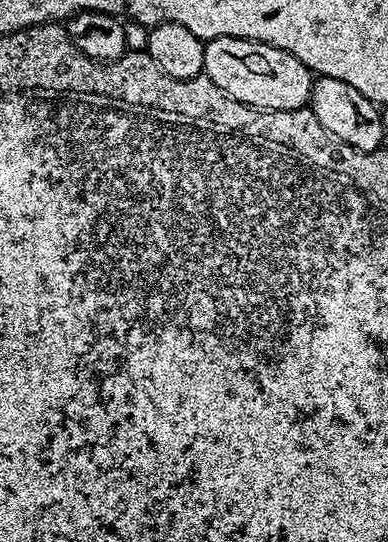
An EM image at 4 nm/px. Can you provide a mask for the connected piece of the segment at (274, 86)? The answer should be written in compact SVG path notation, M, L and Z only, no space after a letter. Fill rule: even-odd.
M218 37L207 40L204 45L203 74L212 79L214 85L218 85L218 89L222 89L230 98L261 111L299 111L309 106L312 97L314 72L309 67L302 65L302 61L298 61L298 57L294 57L289 51L256 43L252 39Z

